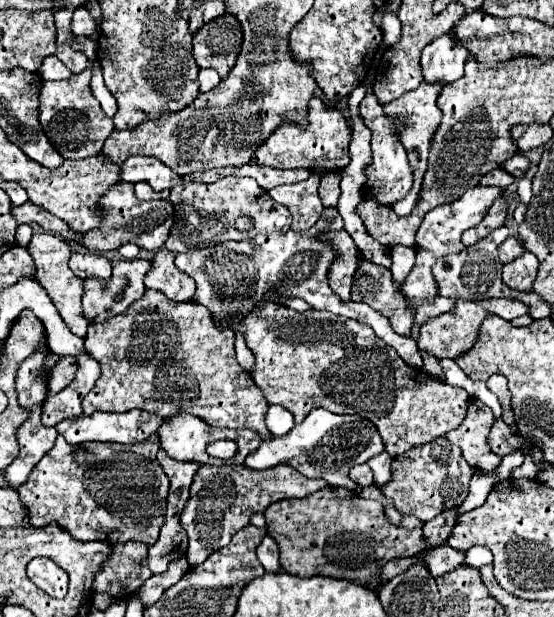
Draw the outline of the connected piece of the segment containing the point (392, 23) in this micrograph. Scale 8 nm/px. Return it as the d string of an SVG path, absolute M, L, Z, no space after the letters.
M386 16L386 20L382 20L382 30L384 30L384 44L386 46L396 44L402 36L402 24L396 16Z

